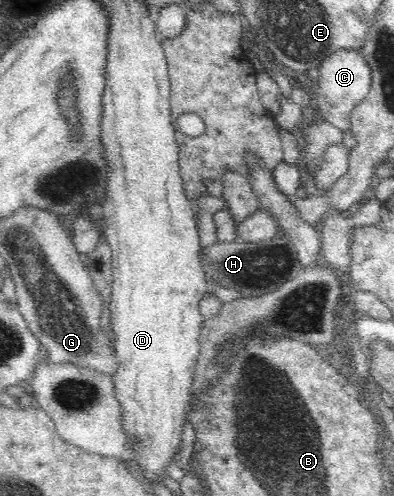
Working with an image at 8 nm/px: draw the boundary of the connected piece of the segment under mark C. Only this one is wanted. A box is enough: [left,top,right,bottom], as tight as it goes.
[312,50,372,131]

